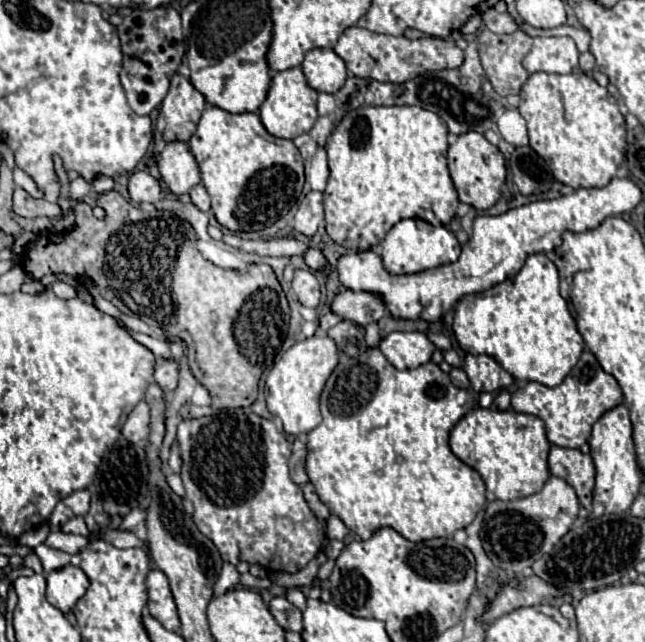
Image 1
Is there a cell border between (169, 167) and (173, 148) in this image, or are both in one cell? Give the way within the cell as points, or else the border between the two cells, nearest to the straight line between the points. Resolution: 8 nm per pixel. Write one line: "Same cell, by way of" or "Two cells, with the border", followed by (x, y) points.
Same cell, by way of (167, 158)

